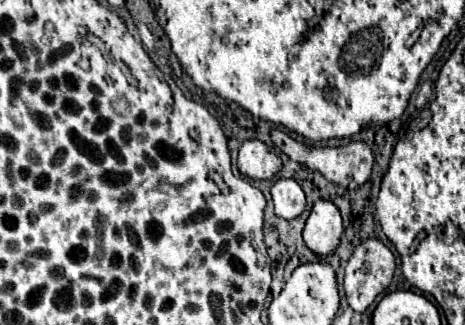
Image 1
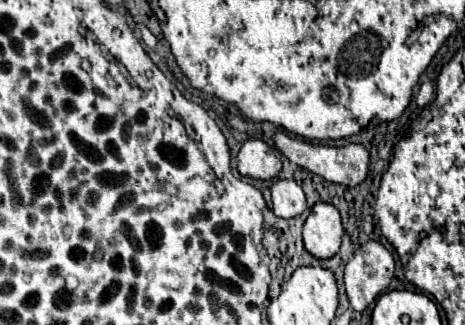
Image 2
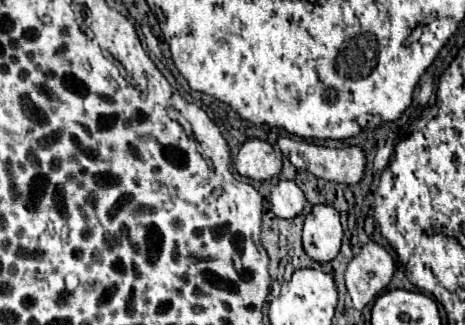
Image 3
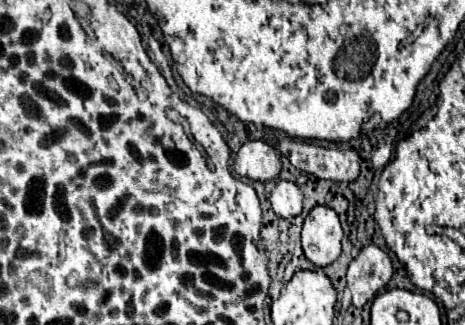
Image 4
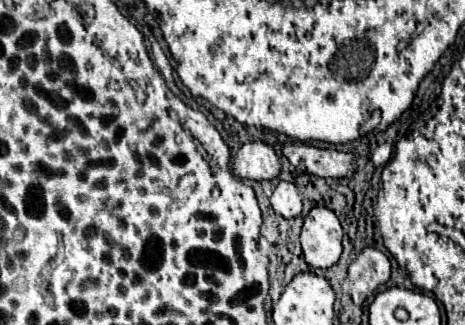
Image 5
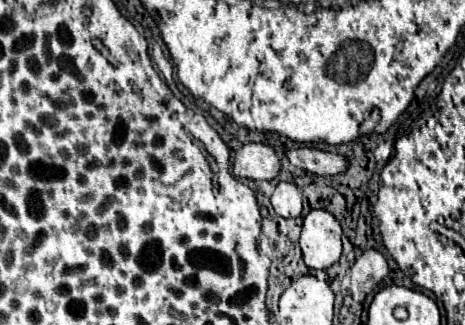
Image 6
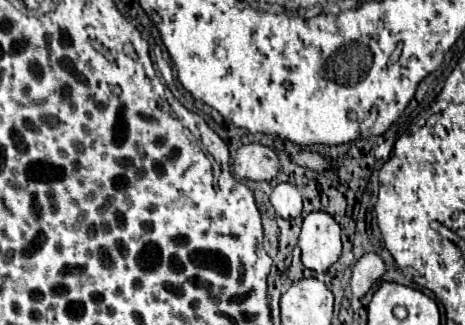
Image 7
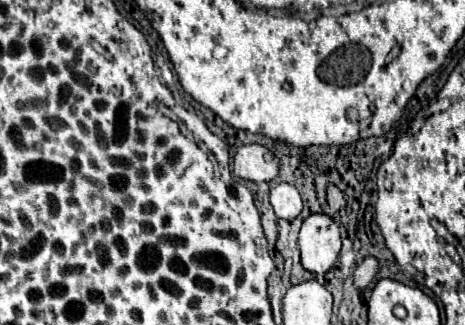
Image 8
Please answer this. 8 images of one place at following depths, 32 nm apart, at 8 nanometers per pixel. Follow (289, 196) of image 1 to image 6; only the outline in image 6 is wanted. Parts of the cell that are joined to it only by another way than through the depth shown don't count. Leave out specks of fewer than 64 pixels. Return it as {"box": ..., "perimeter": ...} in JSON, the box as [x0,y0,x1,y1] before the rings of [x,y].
{"box":[270,182,302,218],"perimeter":[[[280,182],[270,196],[270,202],[276,214],[282,218],[296,218],[302,212],[302,194],[290,182]]]}

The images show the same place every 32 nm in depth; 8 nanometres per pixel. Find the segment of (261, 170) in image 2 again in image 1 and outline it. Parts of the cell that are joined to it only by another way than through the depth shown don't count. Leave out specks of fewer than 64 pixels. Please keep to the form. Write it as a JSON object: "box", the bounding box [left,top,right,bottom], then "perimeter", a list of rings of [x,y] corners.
{"box":[238,140,282,180],"perimeter":[[[246,140],[238,154],[238,170],[254,180],[270,180],[282,168],[282,160],[260,140]]]}

